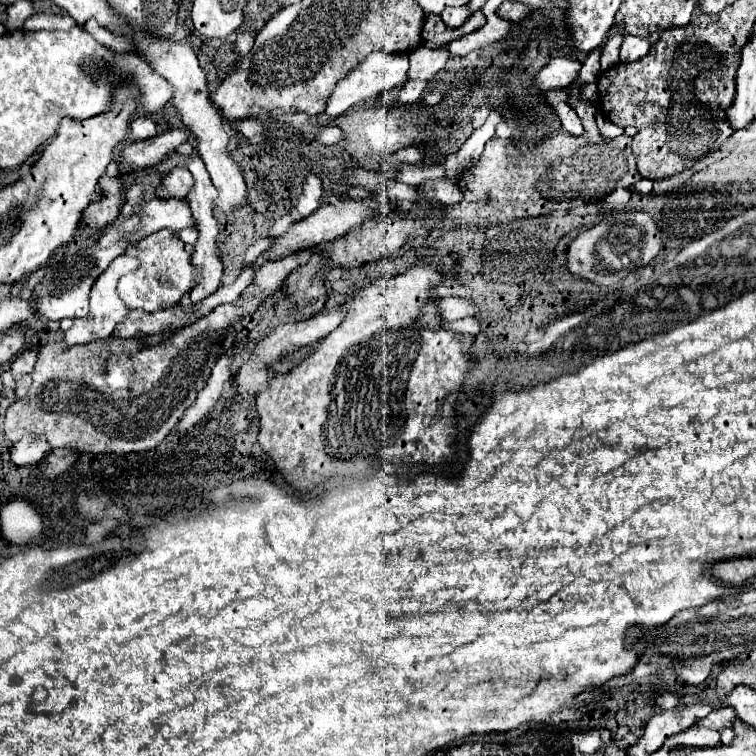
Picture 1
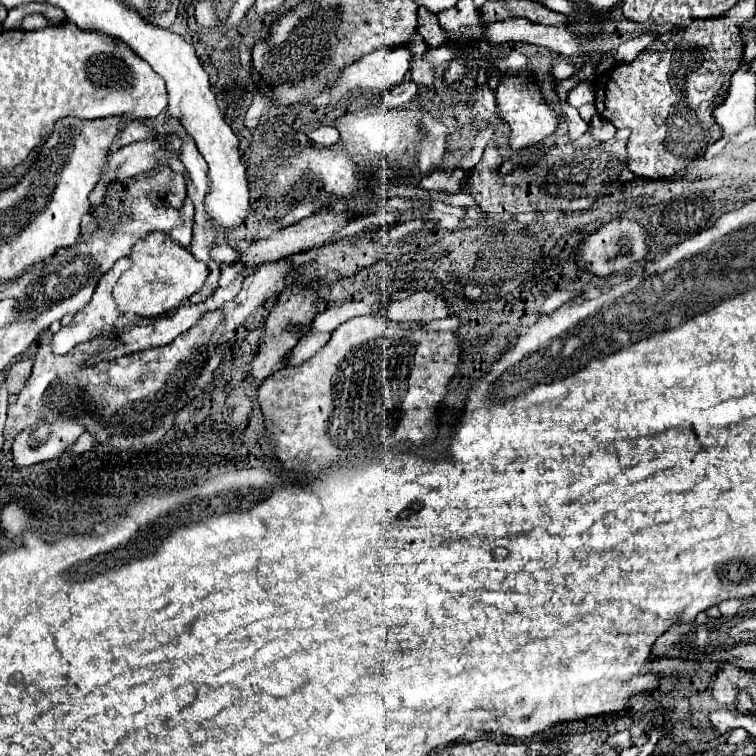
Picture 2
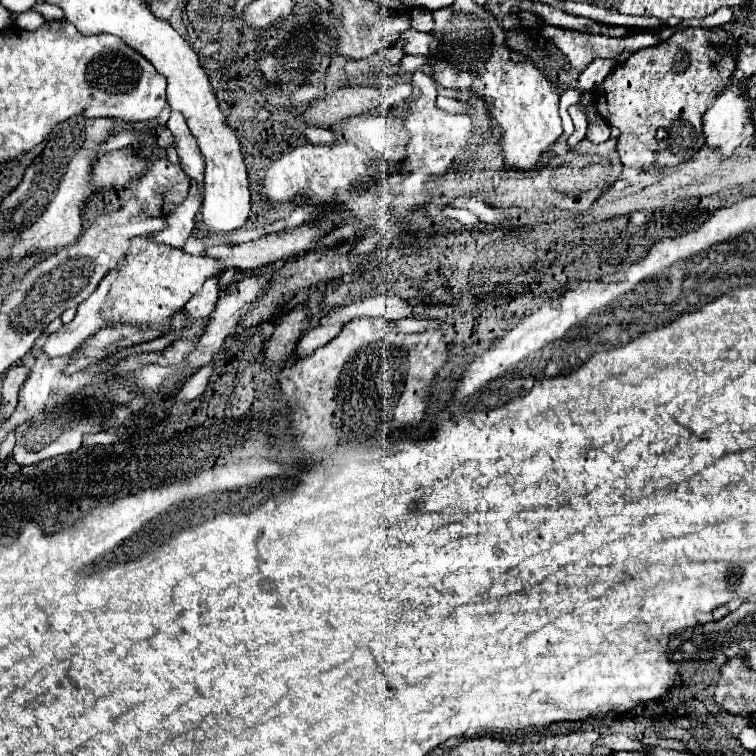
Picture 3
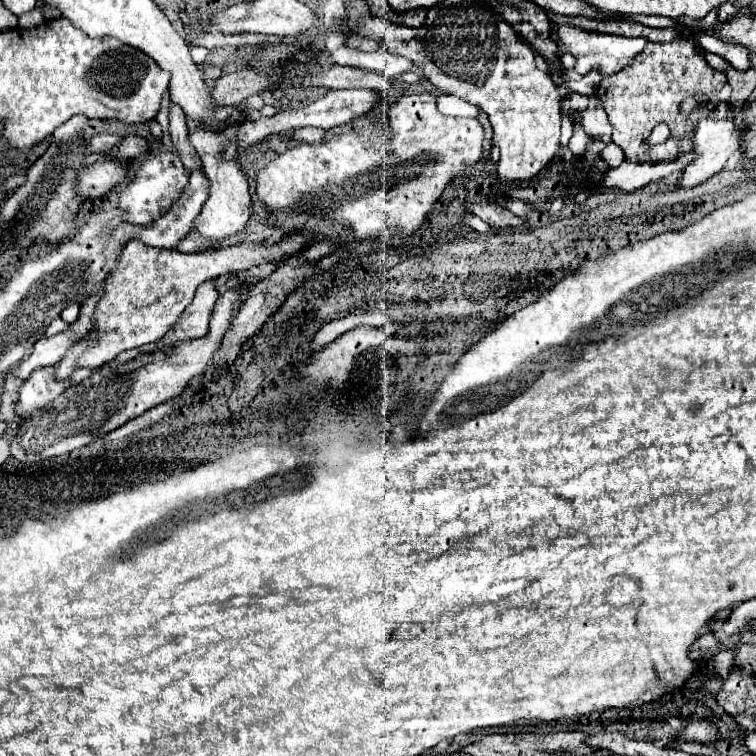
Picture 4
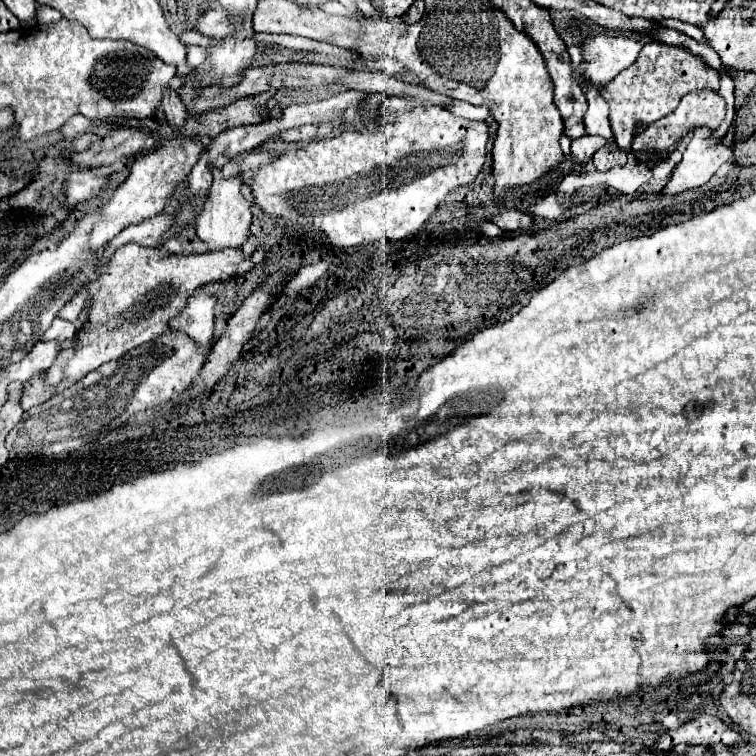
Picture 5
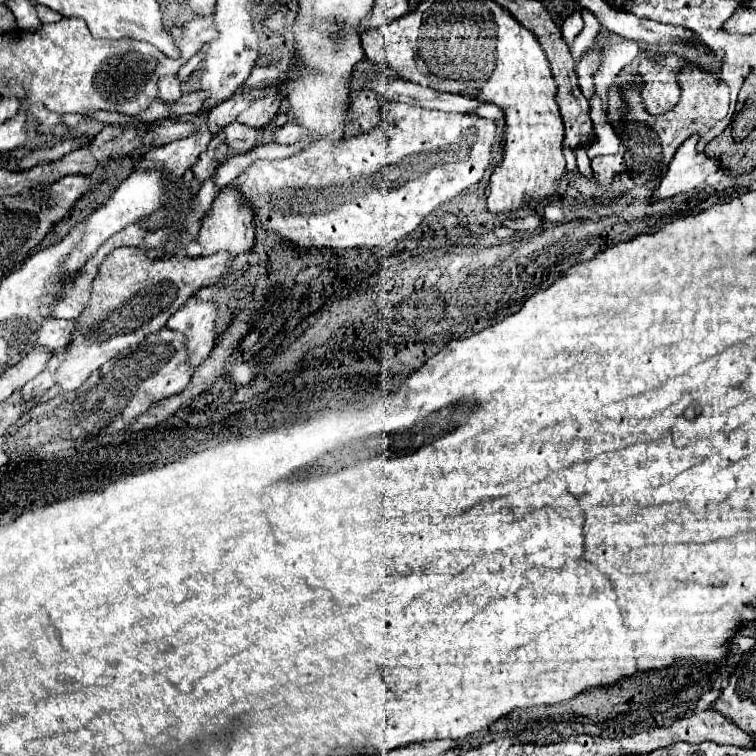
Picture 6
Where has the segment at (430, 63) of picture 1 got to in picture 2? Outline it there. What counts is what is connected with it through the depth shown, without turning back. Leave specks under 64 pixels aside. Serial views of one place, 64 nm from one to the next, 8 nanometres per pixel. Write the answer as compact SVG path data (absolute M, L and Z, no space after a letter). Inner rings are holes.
M414 56L414 64L412 64L412 80L416 84L424 84L426 88L432 88L434 84L434 66L428 66L420 60L420 56Z

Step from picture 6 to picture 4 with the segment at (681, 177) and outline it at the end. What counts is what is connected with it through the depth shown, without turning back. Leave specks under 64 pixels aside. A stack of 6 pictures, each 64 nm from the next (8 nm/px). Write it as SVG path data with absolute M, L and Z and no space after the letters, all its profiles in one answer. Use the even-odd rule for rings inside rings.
M718 102L718 118L706 118L706 122L698 122L696 126L696 134L694 134L694 148L692 148L692 160L688 162L688 166L684 168L682 178L678 180L676 188L694 188L702 182L706 182L708 178L712 178L716 172L720 172L726 164L726 160L740 148L740 140L742 140L742 130L736 132L734 122L726 120L726 102Z

